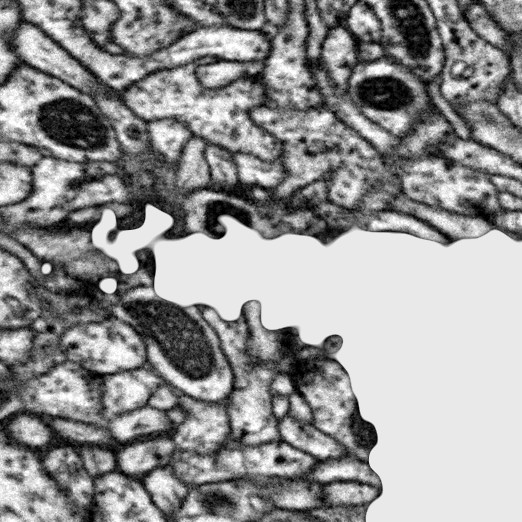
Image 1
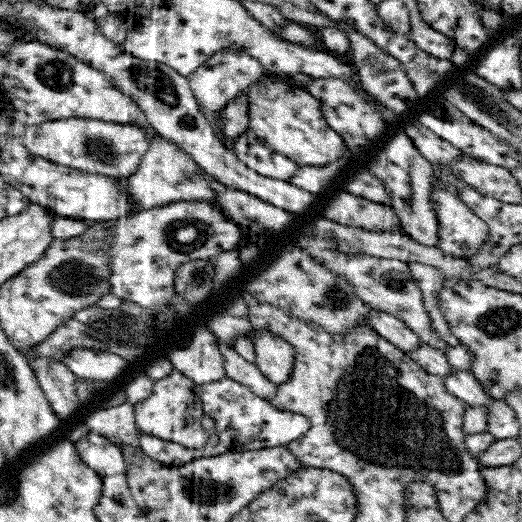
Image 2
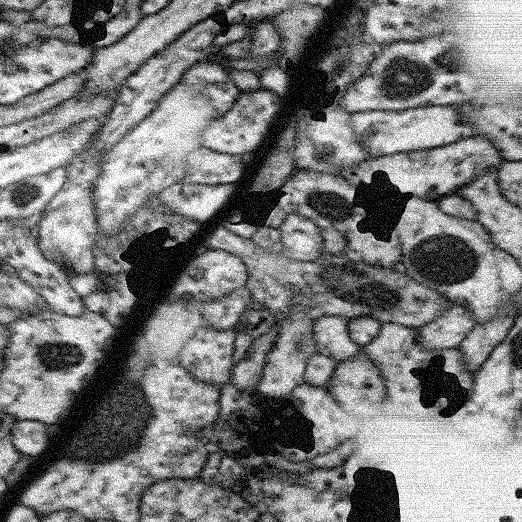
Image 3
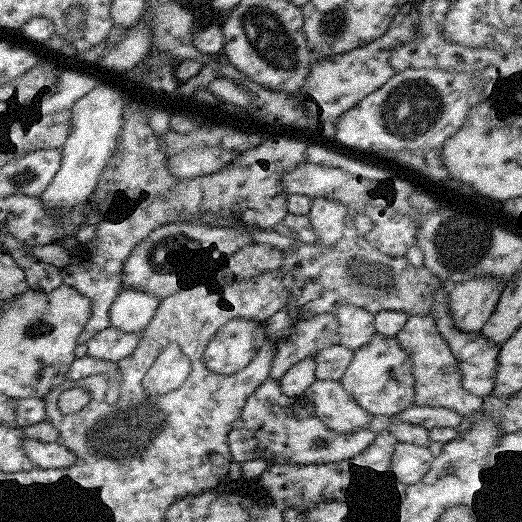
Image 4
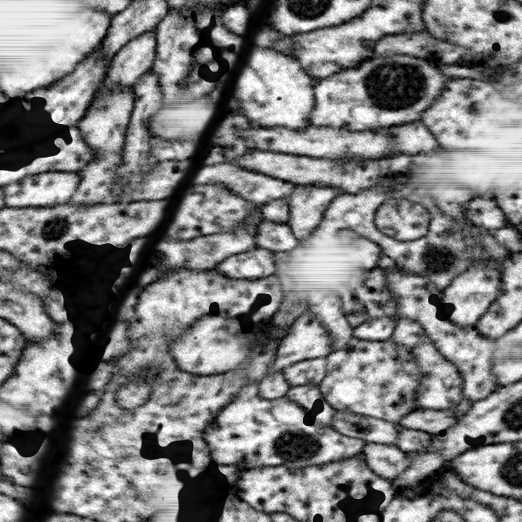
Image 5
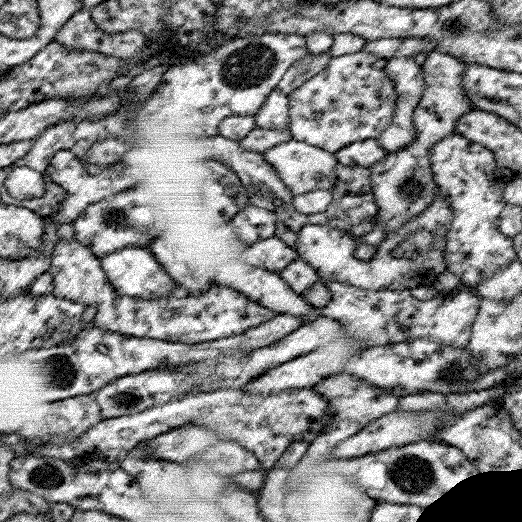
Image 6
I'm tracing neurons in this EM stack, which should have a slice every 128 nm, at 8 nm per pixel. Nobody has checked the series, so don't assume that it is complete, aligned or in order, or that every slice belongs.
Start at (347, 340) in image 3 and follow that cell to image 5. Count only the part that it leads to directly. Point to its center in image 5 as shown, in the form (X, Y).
(328, 307)

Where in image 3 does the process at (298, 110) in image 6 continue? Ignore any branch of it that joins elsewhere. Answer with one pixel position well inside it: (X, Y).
(358, 389)

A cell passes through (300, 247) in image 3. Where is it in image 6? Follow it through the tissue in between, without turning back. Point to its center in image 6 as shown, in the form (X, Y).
(385, 317)

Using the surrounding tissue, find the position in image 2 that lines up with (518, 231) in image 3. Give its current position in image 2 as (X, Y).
(3, 247)

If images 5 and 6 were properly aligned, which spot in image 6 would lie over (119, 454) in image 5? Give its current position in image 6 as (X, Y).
(83, 108)

